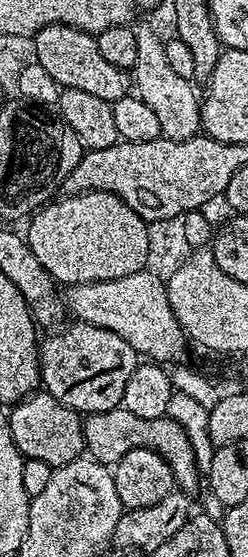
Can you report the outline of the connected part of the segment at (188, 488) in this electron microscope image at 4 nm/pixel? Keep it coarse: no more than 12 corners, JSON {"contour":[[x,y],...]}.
{"contour":[[122,406],[90,413],[83,447],[108,466],[148,448],[182,491],[200,491],[189,437],[173,418]]}

